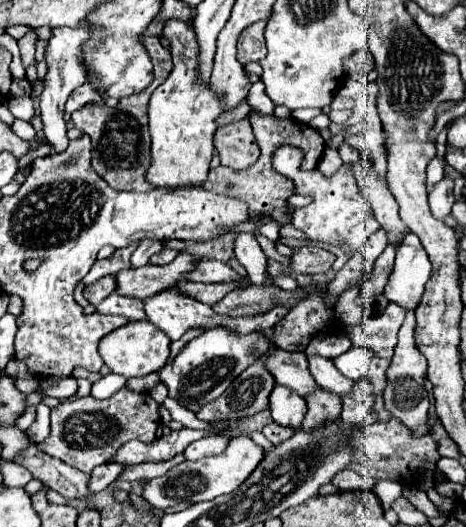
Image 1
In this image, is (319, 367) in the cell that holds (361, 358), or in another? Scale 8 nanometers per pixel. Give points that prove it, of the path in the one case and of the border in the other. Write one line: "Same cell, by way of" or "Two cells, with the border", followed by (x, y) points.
Two cells, with the border (333, 359), (336, 368), (338, 368), (338, 370), (346, 378), (355, 381)

